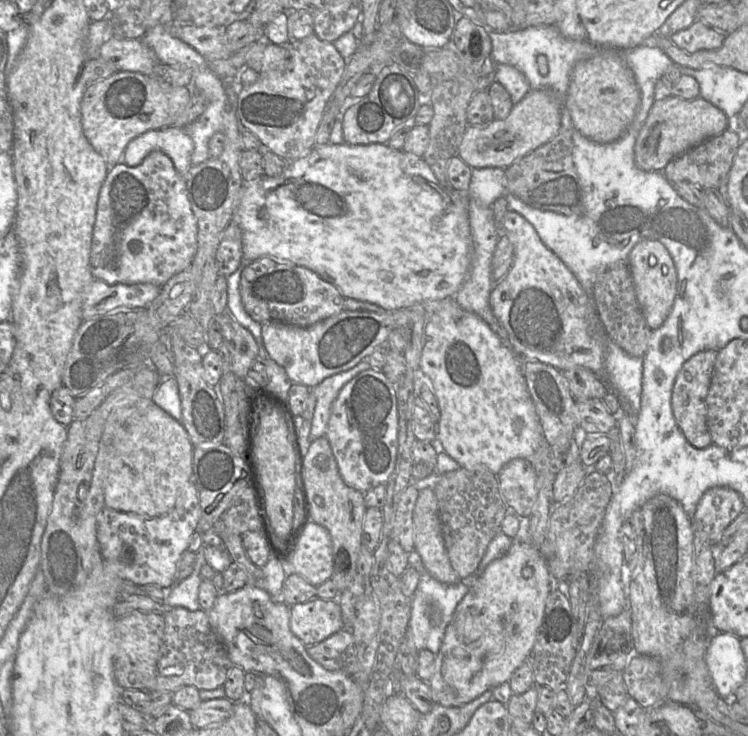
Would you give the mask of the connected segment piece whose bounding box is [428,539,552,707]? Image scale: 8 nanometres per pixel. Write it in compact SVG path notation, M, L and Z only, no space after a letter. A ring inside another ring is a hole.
M513 539L508 552L488 564L457 605L446 627L434 672L428 683L435 703L442 706L464 705L500 683L509 681L512 673L523 663L533 647L541 623L552 581L547 560L530 542Z

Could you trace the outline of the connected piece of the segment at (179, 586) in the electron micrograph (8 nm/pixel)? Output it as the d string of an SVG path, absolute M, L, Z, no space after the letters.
M203 548L196 553L195 565L192 573L180 582L176 582L169 594L165 597L164 602L168 608L183 607L190 611L200 610L198 601L198 589L201 583L200 569L206 562L203 554Z

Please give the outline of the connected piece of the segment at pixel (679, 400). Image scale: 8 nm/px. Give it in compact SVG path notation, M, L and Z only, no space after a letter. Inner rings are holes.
M705 350L694 354L682 365L673 386L671 404L675 421L689 443L698 449L707 448L713 443L707 426L706 398L717 354L716 350Z

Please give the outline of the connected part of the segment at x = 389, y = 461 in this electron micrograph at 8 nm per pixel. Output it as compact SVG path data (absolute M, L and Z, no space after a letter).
M372 368L360 372L339 391L332 404L326 437L336 459L339 473L344 482L363 493L380 485L387 484L395 469L398 453L398 401L395 385L383 371Z

